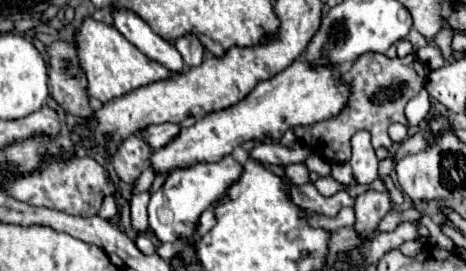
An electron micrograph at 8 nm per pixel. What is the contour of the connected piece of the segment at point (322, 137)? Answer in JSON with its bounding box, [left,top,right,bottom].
[293,52,429,162]

